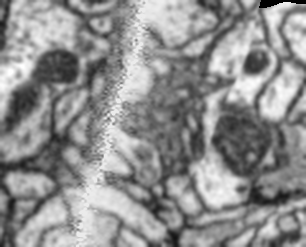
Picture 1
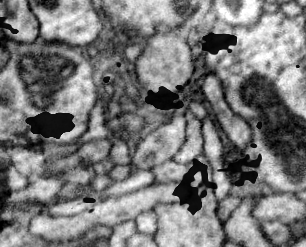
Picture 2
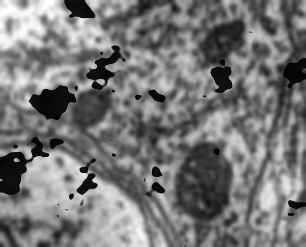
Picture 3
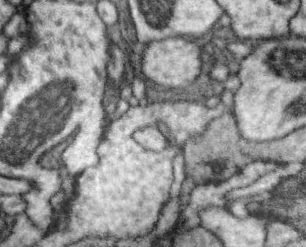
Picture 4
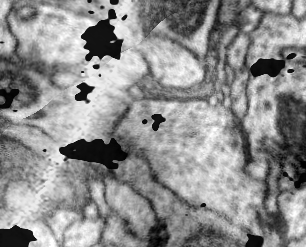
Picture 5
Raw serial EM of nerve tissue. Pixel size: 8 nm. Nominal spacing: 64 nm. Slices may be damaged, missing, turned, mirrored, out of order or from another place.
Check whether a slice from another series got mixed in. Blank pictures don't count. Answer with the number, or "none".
3

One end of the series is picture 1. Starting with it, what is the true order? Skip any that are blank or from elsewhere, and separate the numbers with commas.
1, 2, 4, 5

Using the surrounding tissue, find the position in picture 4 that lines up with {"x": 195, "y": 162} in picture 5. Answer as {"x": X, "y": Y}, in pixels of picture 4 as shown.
{"x": 140, "y": 170}

